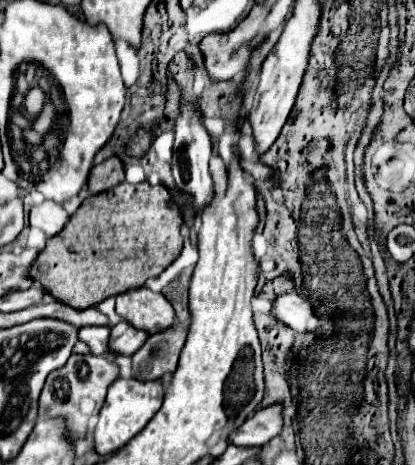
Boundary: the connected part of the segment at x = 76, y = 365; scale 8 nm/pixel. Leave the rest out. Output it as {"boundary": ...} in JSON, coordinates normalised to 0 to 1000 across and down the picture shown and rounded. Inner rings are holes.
{"boundary":[[[173,761],[164,778],[120,800],[111,813],[111,826],[96,847],[96,895],[154,895],[164,899],[164,925],[178,946],[198,946],[212,929],[217,899],[236,895],[260,830],[284,813],[284,787],[260,766],[227,766],[227,761]]]}

